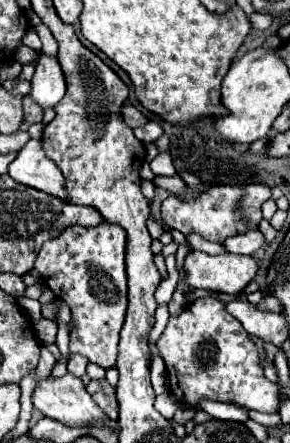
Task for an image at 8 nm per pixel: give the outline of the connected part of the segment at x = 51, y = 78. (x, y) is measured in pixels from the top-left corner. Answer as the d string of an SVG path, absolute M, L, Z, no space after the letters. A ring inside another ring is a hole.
M40 54L30 86L32 86L30 96L34 98L36 104L40 104L42 108L54 108L64 98L66 92L66 80L58 58Z

